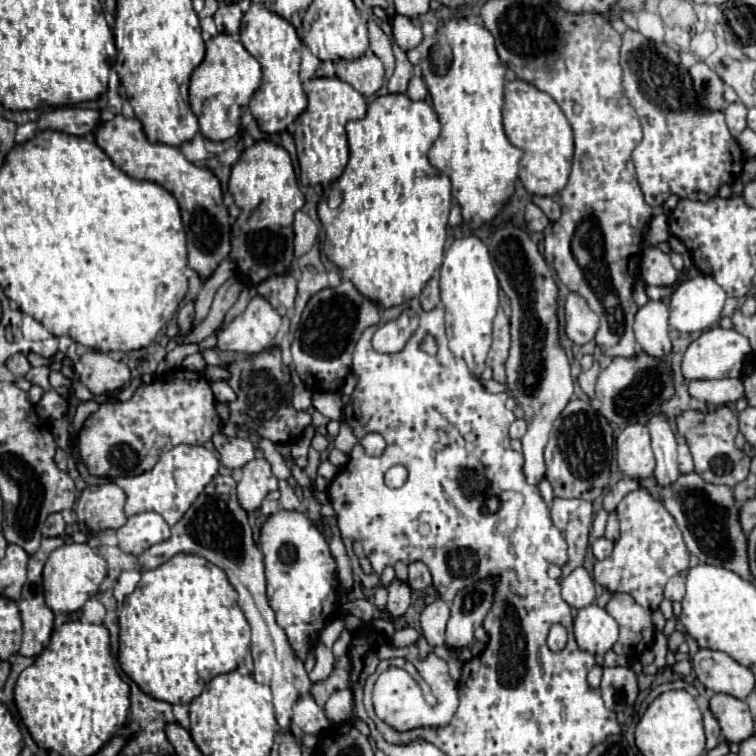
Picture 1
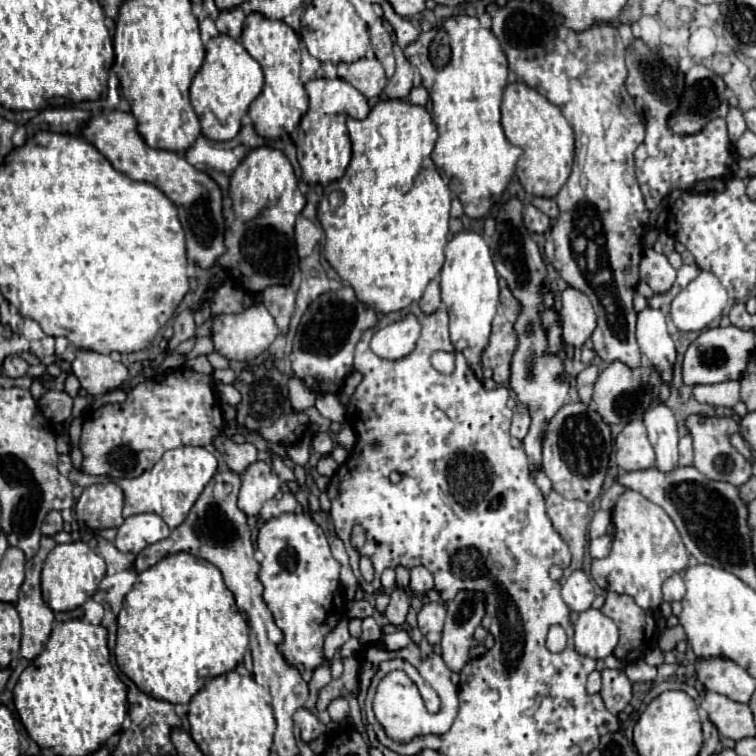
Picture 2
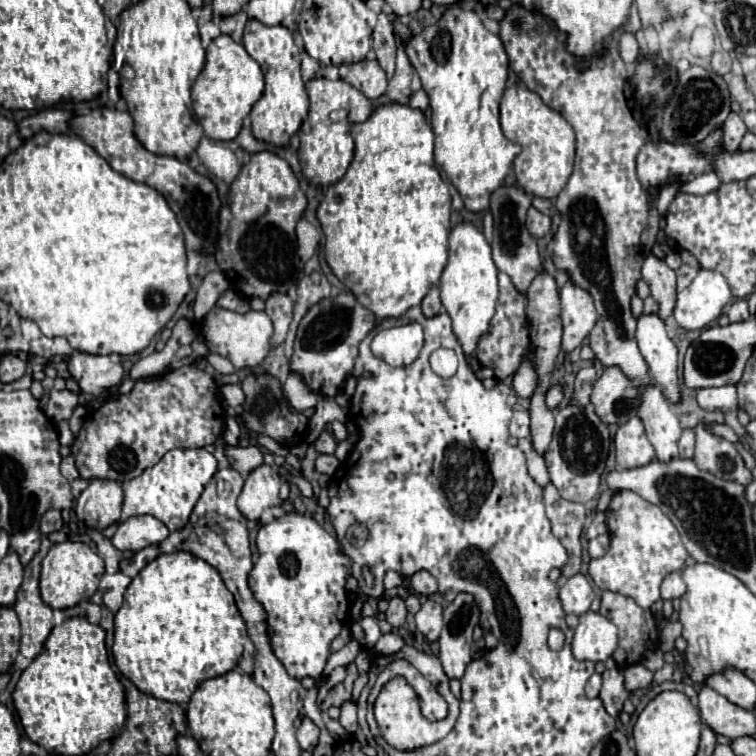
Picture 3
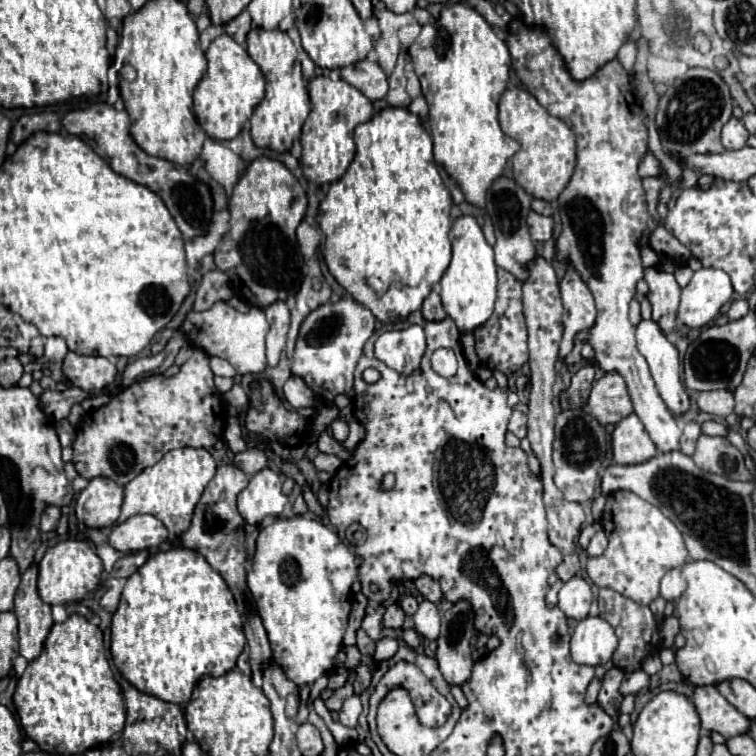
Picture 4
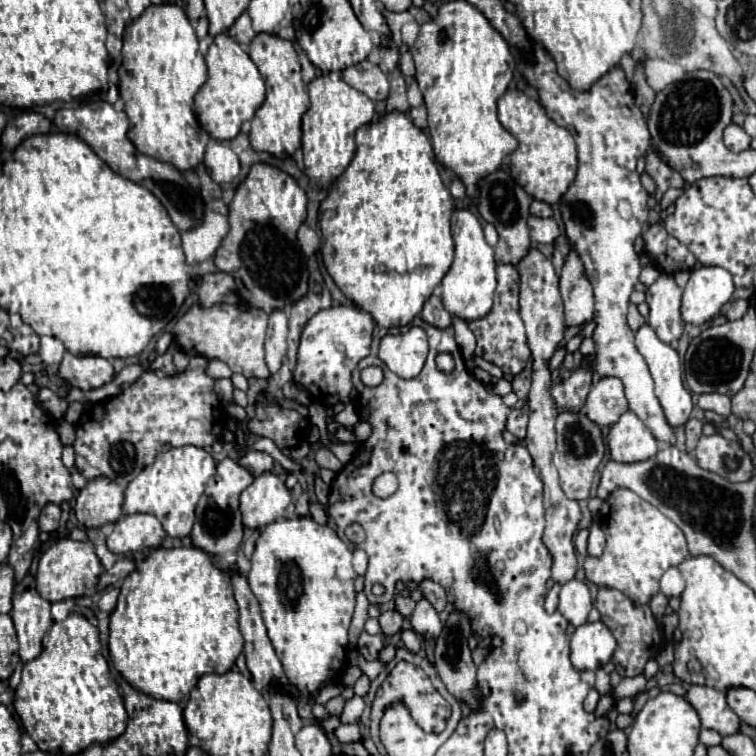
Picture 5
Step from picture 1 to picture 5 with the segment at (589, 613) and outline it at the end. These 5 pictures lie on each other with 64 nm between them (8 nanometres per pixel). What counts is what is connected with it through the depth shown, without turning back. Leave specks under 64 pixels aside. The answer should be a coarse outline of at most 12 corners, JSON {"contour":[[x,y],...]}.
{"contour":[[602,622],[578,626],[570,638],[576,670],[610,662],[616,640]]}

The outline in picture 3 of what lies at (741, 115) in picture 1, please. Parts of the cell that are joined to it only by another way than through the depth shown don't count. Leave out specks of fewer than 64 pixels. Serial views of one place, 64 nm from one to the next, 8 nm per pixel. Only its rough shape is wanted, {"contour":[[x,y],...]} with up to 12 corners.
{"contour":[[732,112],[722,126],[722,142],[736,152],[746,132],[742,118]]}

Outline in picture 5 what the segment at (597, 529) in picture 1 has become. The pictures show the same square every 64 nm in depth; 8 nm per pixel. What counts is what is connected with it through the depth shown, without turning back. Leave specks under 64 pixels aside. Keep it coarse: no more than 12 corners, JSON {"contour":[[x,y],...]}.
{"contour":[[581,529],[574,544],[578,554],[587,556],[589,529]]}

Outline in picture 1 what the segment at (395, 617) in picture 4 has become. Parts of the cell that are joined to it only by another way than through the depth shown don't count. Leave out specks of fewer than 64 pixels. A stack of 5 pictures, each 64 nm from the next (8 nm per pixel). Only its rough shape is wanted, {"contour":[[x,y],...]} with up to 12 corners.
{"contour":[[394,580],[388,586],[390,618],[404,616],[410,586]]}

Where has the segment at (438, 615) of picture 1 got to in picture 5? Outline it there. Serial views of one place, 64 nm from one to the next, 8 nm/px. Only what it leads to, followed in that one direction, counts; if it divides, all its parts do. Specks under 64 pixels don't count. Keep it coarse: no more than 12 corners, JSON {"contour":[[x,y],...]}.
{"contour":[[426,598],[416,604],[412,630],[426,640],[442,632],[440,616]]}

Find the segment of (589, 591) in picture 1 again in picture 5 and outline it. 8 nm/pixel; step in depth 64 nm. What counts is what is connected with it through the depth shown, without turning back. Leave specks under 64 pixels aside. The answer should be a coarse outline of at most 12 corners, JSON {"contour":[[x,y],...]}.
{"contour":[[570,580],[560,590],[558,612],[582,626],[592,610],[584,582]]}

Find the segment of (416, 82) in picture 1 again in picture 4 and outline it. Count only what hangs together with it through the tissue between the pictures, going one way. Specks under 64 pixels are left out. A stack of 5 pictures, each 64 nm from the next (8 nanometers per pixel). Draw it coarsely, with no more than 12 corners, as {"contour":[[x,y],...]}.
{"contour":[[424,96],[416,98],[408,110],[422,122],[428,116],[428,106]]}

